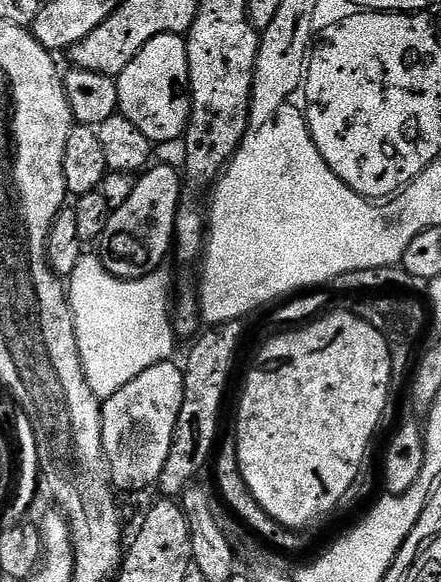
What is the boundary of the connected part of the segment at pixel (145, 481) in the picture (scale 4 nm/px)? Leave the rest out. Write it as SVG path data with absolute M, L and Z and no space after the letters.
M169 361L146 369L146 373L134 377L130 385L118 389L114 397L103 400L100 424L102 425L104 461L108 464L109 480L117 492L140 491L151 483L153 486L159 480L162 469L166 465L178 413L184 407L184 372L174 364L175 362Z

